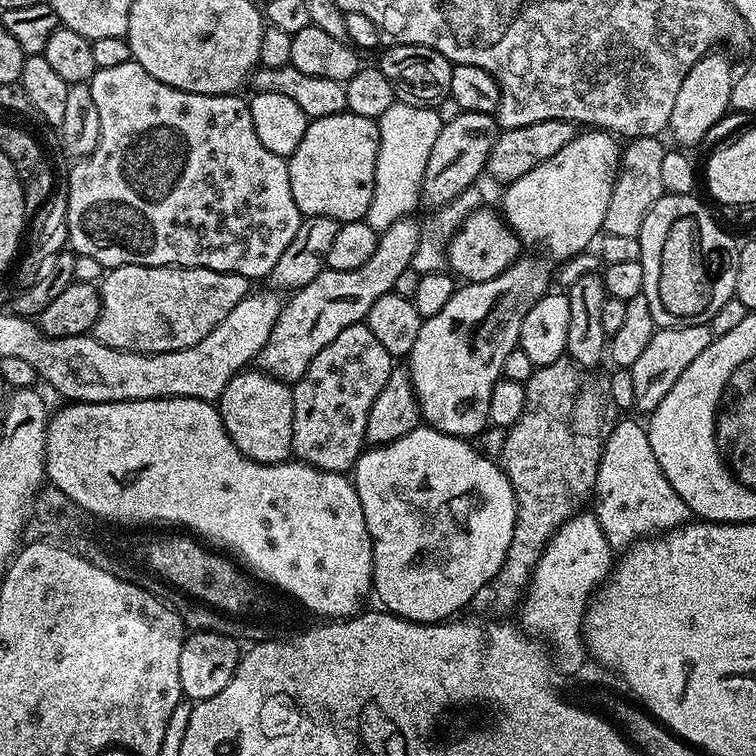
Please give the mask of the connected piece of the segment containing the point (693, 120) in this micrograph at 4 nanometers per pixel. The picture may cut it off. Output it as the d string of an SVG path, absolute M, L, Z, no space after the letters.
M713 50L706 53L682 78L682 86L678 89L678 98L674 98L674 110L670 110L667 131L677 140L677 145L692 150L692 147L703 145L706 134L710 134L710 126L714 126L728 115L732 103L732 86L734 71L732 64L720 53Z

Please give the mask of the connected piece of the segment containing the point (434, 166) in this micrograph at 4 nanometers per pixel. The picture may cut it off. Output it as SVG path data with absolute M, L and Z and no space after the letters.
M460 112L451 122L440 125L430 162L426 162L424 181L420 187L423 203L435 210L450 203L464 187L470 186L486 172L488 155L498 135L496 117L490 112Z

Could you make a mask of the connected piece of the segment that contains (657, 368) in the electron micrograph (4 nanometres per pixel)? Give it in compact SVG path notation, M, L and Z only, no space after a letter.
M695 324L694 326L682 326L681 328L657 328L655 334L650 338L646 350L642 350L642 355L638 357L638 362L631 366L632 377L634 378L634 402L635 411L650 414L670 394L674 382L682 378L682 370L706 350L706 346L712 344L714 337L709 325Z

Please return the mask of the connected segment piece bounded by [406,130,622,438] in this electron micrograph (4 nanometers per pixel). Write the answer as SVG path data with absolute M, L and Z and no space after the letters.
M584 130L581 131L570 142L558 150L558 154L554 154L554 158L546 158L546 162L542 162L542 166L534 166L534 170L530 170L530 174L522 174L522 178L511 181L507 185L508 188L504 192L504 208L502 207L502 215L516 233L516 237L520 239L521 245L532 248L537 248L542 255L537 260L527 260L521 258L516 263L511 264L505 272L498 274L492 280L486 282L478 282L477 284L468 282L463 286L457 287L452 293L450 302L446 302L446 306L442 306L442 310L438 310L438 314L433 316L423 317L420 329L418 330L418 339L414 341L412 351L406 357L406 367L412 376L412 385L416 391L416 401L420 404L420 414L423 423L429 428L437 428L440 432L445 432L451 436L462 436L465 438L476 438L484 427L489 427L490 414L490 396L494 391L494 386L504 374L504 363L506 362L506 354L510 354L510 350L514 350L520 343L520 331L522 330L522 318L526 318L526 314L531 310L538 301L543 298L549 291L550 285L548 283L554 280L554 264L548 260L556 260L555 262L563 262L570 259L572 256L578 255L585 251L590 245L601 235L604 227L604 219L606 218L606 205L610 203L610 194L614 190L614 182L616 175L620 173L620 154L622 151L621 145L618 143L617 137L613 133L605 132L603 130Z

